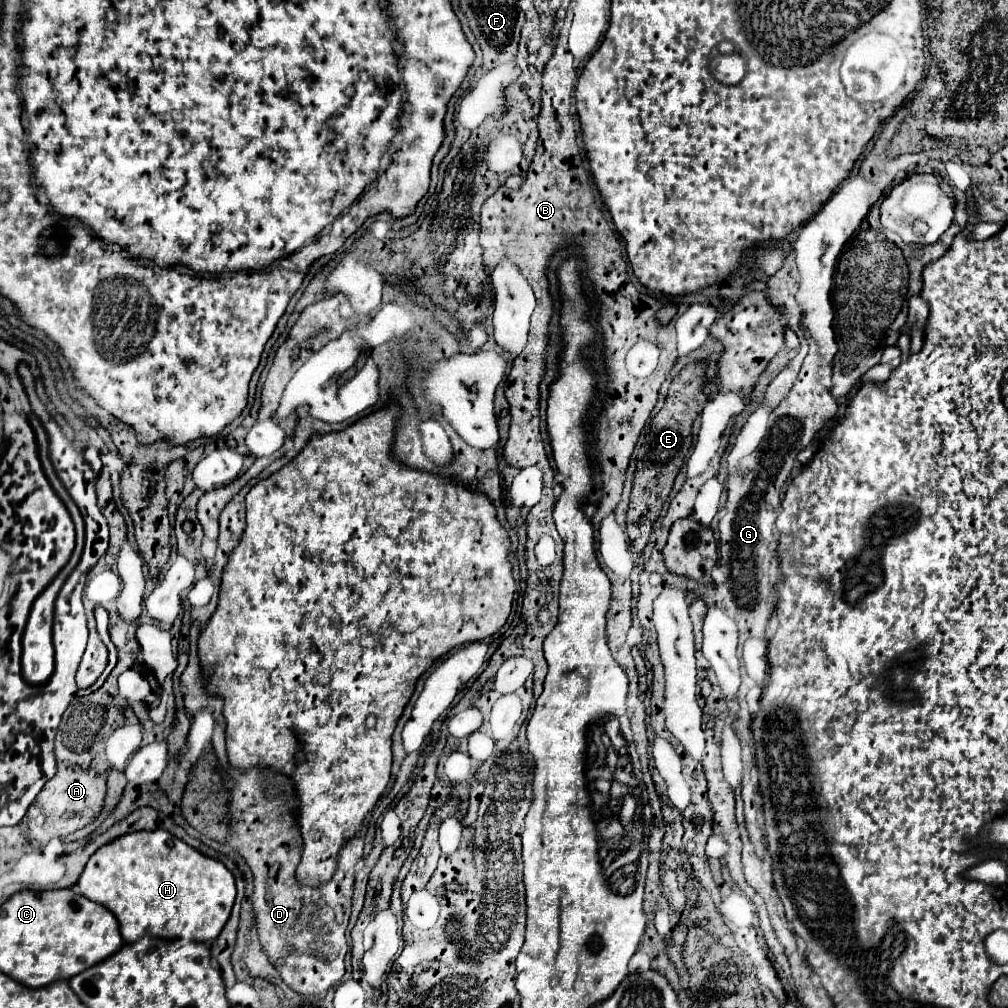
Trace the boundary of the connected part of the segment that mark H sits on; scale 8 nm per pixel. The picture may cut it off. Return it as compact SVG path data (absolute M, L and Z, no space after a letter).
M166 830L130 832L100 846L86 862L86 868L78 880L78 888L86 898L106 906L116 916L124 942L136 942L136 938L142 936L154 936L168 940L172 948L188 942L202 942L208 946L226 924L236 898L234 876L222 862L200 854Z

